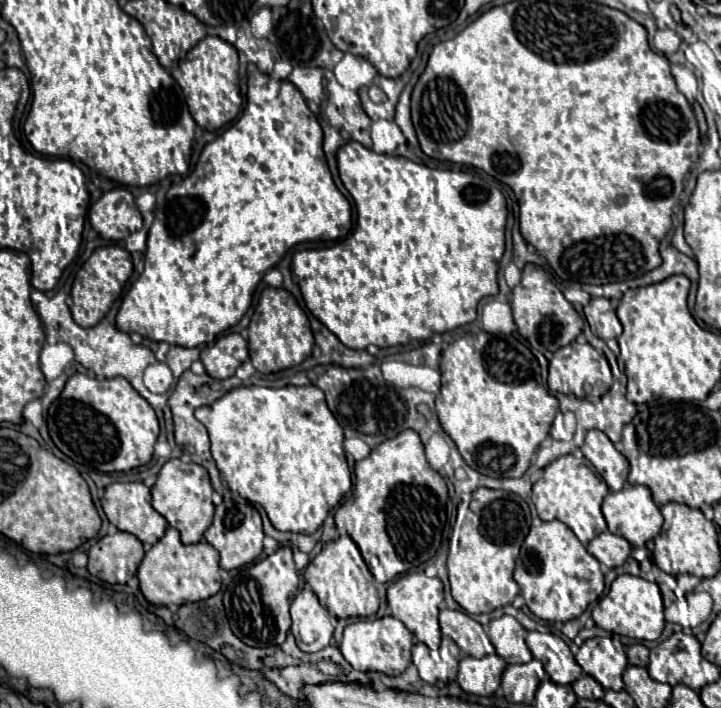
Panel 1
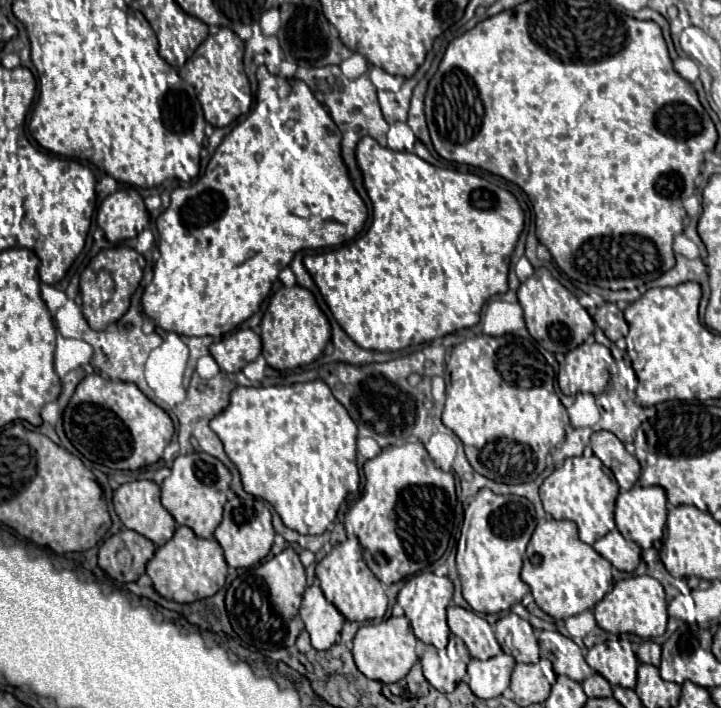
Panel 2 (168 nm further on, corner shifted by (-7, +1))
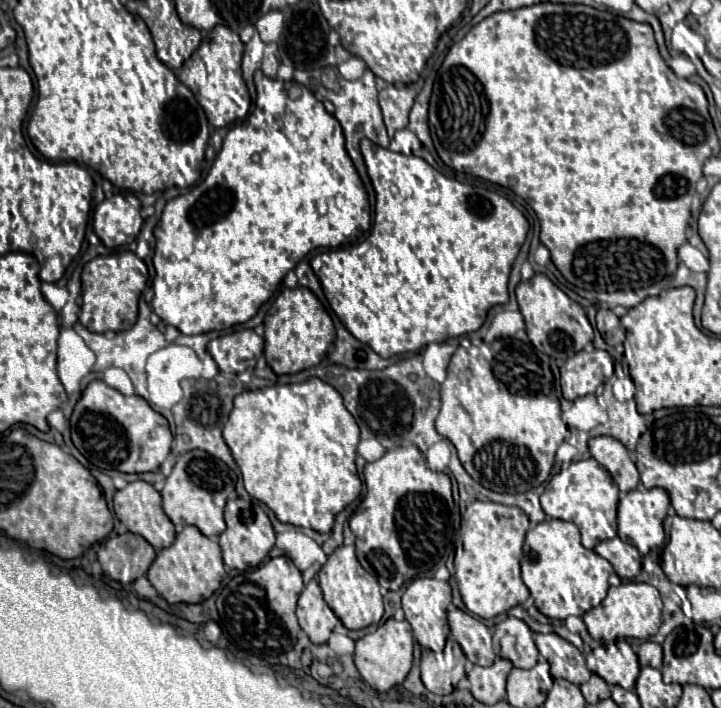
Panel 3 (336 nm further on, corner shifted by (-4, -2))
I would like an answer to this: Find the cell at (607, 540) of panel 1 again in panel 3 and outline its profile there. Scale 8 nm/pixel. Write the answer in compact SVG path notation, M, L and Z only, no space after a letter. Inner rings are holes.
M619 537L601 541L595 547L595 553L601 555L603 559L607 559L613 565L615 573L625 581L633 579L641 573L641 555L639 551L631 543L621 541Z

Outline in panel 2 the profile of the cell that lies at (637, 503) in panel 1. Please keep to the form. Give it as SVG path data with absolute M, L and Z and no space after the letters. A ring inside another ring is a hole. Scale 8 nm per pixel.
M636 484L630 490L622 490L616 498L616 528L624 538L630 538L640 548L652 548L656 540L662 540L666 526L666 494L660 486L642 488Z

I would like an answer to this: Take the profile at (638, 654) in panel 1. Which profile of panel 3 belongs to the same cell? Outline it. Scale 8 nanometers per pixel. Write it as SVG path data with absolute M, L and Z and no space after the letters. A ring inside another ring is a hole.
M645 641L641 647L639 647L639 663L641 667L655 667L655 669L661 669L661 661L663 661L663 651L661 651L661 645L659 643L653 643L653 641Z

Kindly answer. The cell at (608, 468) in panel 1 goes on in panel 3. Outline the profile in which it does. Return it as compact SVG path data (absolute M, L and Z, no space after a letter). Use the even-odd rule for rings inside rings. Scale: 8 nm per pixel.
M593 437L589 451L591 457L611 473L619 491L633 491L639 485L639 471L621 441L613 437Z

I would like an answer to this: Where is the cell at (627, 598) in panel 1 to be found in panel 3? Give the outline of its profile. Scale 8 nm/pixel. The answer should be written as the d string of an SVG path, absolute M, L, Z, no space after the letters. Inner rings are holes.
M627 581L619 587L609 587L607 597L593 609L583 615L583 621L589 629L593 639L617 639L617 637L635 637L635 639L649 639L659 631L661 625L661 597L659 591L649 583Z

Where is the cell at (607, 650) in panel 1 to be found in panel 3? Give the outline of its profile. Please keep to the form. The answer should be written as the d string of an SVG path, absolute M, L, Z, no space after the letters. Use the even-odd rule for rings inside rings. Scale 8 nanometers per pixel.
M623 639L605 642L593 649L587 657L587 665L593 673L609 681L609 685L619 685L623 689L633 689L639 675L637 655Z

